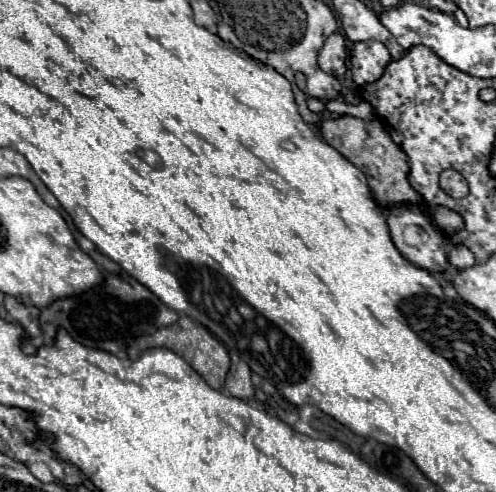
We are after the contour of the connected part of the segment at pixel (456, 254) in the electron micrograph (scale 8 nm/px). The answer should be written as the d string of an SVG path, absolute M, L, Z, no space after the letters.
M455 244L451 250L449 250L449 262L455 266L455 268L459 268L459 270L463 270L463 268L469 268L469 266L473 266L475 264L475 256L473 256L473 252L467 248L467 246L463 246L463 244Z

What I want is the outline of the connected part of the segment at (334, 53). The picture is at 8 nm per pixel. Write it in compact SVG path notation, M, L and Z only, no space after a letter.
M335 32L325 40L323 50L319 52L319 66L321 66L323 72L333 74L333 76L339 78L339 76L343 76L347 72L345 60L347 60L345 38L339 32Z

